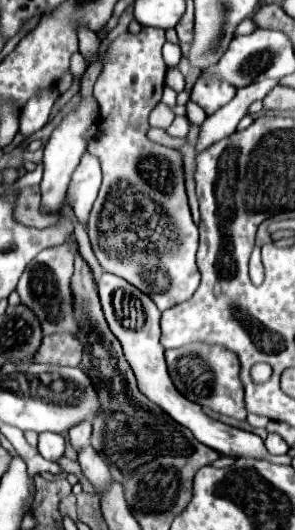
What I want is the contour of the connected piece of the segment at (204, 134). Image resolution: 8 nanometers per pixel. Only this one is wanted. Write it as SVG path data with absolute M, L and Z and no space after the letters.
M263 79L263 81L251 83L249 87L239 89L225 107L221 107L217 113L209 115L205 119L205 123L199 127L199 139L195 145L195 153L201 153L203 149L211 147L213 143L229 137L237 129L237 123L241 121L241 117L247 113L247 107L253 101L263 99L271 91L271 87L277 83L279 81L275 81L275 79Z

